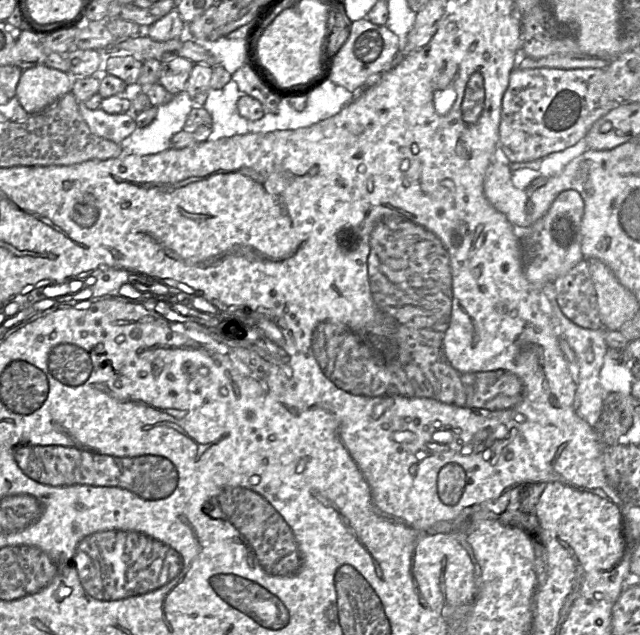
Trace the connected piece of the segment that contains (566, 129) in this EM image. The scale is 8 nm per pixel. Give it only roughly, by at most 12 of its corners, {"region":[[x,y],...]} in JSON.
{"region":[[601,68],[513,69],[499,154],[542,160],[622,103]]}

